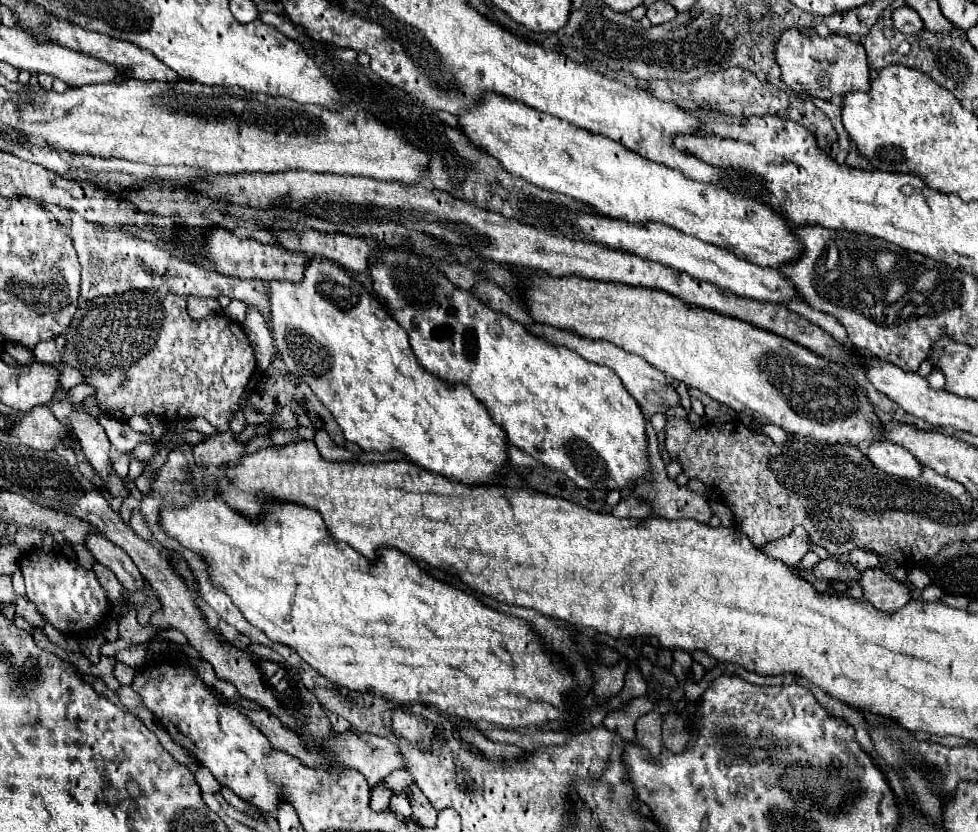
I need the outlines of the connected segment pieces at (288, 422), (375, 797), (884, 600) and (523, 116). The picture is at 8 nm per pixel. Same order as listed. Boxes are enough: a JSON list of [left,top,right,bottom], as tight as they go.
[[269,408,299,430],[371,784,391,812],[859,568,911,614],[459,92,803,268]]

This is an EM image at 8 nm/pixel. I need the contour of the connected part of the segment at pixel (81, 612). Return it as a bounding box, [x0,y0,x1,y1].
[19,552,111,634]

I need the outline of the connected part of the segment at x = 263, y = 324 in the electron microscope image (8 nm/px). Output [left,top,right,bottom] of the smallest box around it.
[241,306,273,370]

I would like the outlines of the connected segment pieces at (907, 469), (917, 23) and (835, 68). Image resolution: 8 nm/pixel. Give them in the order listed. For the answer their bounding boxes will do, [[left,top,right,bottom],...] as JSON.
[[867,440,923,480],[893,6,923,34],[775,28,871,100]]

